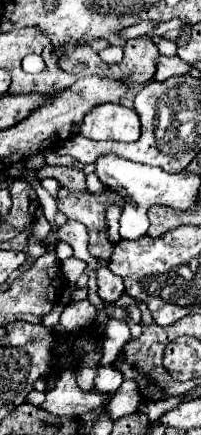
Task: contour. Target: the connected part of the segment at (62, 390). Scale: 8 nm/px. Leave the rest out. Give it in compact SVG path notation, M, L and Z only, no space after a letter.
M65 368L59 376L59 382L53 386L53 390L47 390L45 402L39 406L45 412L51 412L55 416L71 416L77 418L81 414L87 414L99 406L105 404L107 396L99 396L95 390L83 392L75 384L77 370Z

